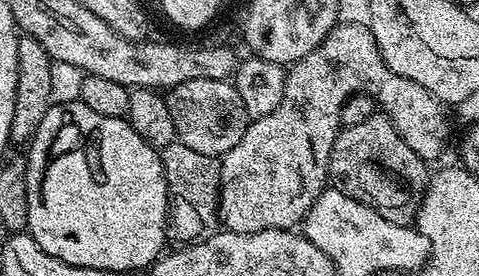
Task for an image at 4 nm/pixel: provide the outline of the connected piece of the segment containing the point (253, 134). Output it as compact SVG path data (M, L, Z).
M336 23L321 42L321 46L317 46L317 50L305 54L305 58L290 65L281 106L277 106L273 114L251 120L245 134L241 134L241 142L237 142L233 150L221 157L219 218L226 231L257 234L270 228L291 230L302 225L313 202L317 202L323 189L328 187L327 167L335 136L341 127L341 106L345 106L348 98L356 94L375 97L375 103L381 109L382 115L391 119L397 134L401 134L409 148L423 160L434 162L446 150L447 139L451 136L451 120L447 117L448 109L443 101L425 90L425 86L417 86L417 82L401 78L401 74L393 74L393 70L389 70L368 25Z

